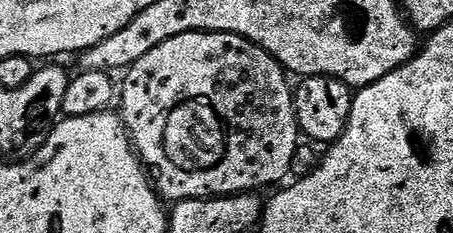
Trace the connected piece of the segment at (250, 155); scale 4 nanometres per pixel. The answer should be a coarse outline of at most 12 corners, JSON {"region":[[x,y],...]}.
{"region":[[243,36],[131,64],[120,115],[166,202],[281,185],[291,77]]}

